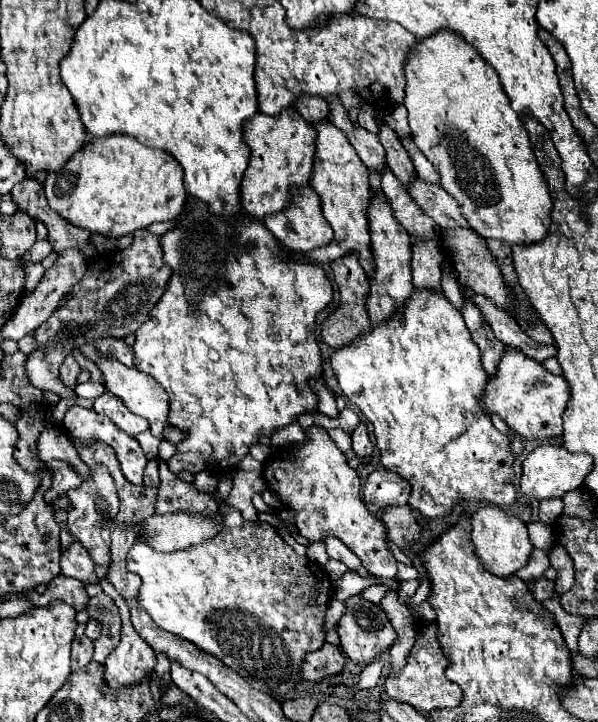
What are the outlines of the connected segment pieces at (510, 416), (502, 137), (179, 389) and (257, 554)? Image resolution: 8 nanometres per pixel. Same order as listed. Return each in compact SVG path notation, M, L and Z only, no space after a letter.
M506 347L496 367L496 375L490 375L486 381L484 393L480 397L480 407L486 413L498 415L512 431L524 439L550 439L562 435L562 413L568 399L570 387L564 377L548 373L542 363L528 359L522 351Z
M440 31L440 35L432 35L432 39L416 41L416 51L412 51L408 63L404 63L404 77L404 105L408 109L414 143L434 163L440 173L440 185L460 203L462 215L470 227L486 239L492 237L506 243L536 243L544 239L550 227L552 199L532 153L528 133L520 115L512 111L496 71L492 71L492 67L488 67L488 63L460 39L460 35Z
M188 195L184 213L176 219L174 227L162 235L164 263L172 269L172 277L168 281L168 287L166 287L160 303L156 303L156 307L152 309L150 319L144 325L140 325L140 329L136 331L136 343L132 349L134 349L136 369L154 377L166 389L166 393L170 397L170 425L178 427L182 431L188 431L188 437L176 445L178 447L176 455L168 461L168 467L172 469L172 473L178 473L182 469L188 469L192 473L198 473L204 469L214 471L214 473L228 473L228 471L236 469L240 459L248 453L248 447L252 443L256 443L260 435L268 437L268 435L272 435L272 431L292 423L296 415L306 413L306 411L316 411L318 399L316 399L312 387L308 385L310 379L322 377L320 349L318 349L316 335L314 335L314 319L316 319L316 313L332 301L332 285L320 265L296 261L296 259L282 261L280 255L284 253L284 247L280 247L280 243L276 243L273 234L262 221L261 223L256 222L247 216L240 215L236 225L232 227L220 215L212 215L212 211L208 211L206 203L200 203L198 199L192 199L192 195Z
M244 521L242 527L224 527L224 531L208 539L208 543L170 553L152 551L152 547L138 537L128 551L126 563L130 571L142 577L138 603L160 629L188 639L202 651L216 655L254 689L272 697L282 695L282 699L290 699L294 685L302 681L302 657L324 645L322 625L332 597L332 583L320 565L298 557L270 523Z

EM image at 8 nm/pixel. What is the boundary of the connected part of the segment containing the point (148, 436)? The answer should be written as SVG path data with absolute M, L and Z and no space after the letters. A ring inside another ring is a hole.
M150 431L140 433L136 439L138 439L140 447L144 449L146 459L156 459L156 457L158 457L158 445L160 445L160 439L156 439Z

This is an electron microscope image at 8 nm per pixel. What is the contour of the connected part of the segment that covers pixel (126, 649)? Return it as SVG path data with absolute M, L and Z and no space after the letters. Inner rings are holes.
M100 579L98 585L104 589L106 595L110 595L110 597L114 599L114 603L118 605L120 615L122 615L122 639L120 639L120 645L108 655L108 659L106 659L106 663L104 663L104 681L106 681L108 687L112 687L112 689L116 689L116 687L130 687L130 685L140 685L140 683L144 683L144 681L150 677L150 673L154 671L156 655L154 655L154 651L150 649L150 645L148 645L144 639L140 639L140 635L134 631L134 627L132 627L132 623L130 623L130 609L128 609L128 605L124 603L124 599L118 595L118 591L112 587L112 583L106 581L106 579Z

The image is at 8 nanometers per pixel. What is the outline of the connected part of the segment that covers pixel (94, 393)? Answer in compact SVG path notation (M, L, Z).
M86 381L86 383L80 383L76 389L74 389L80 397L86 397L86 399L96 399L104 393L104 387L102 383L96 383L96 381Z

